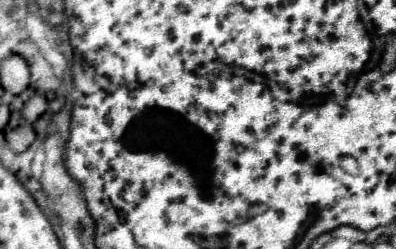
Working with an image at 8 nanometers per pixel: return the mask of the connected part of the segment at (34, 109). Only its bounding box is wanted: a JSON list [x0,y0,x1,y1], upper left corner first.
[22,92,48,124]

